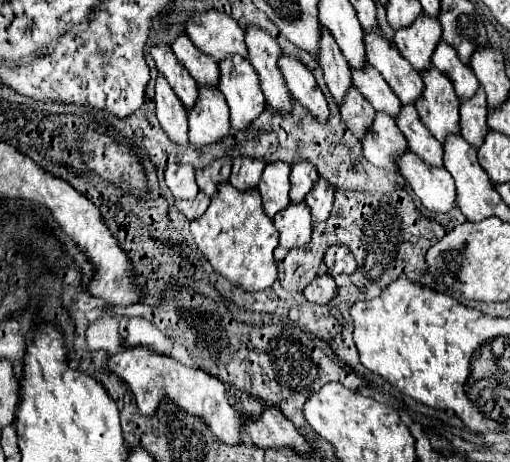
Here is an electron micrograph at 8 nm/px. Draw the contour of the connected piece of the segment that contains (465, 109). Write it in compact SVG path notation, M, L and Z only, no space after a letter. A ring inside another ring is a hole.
M482 87L474 93L474 97L460 99L460 135L472 147L480 147L484 135L488 133L486 113L488 113L488 103Z

